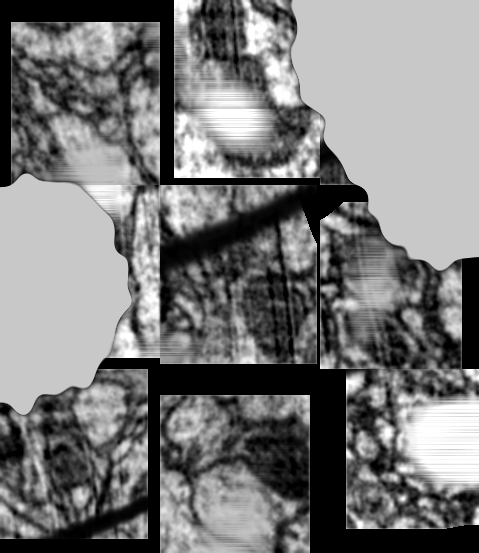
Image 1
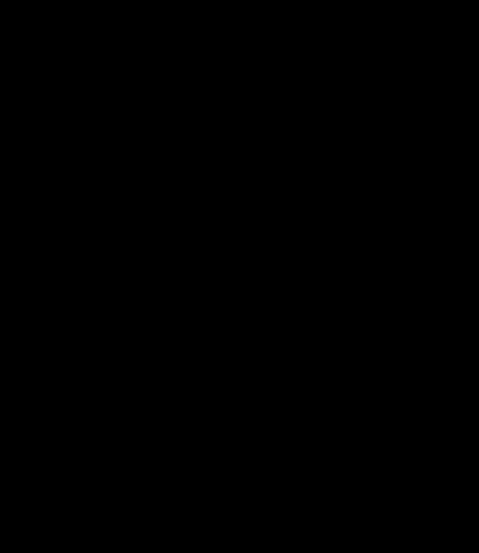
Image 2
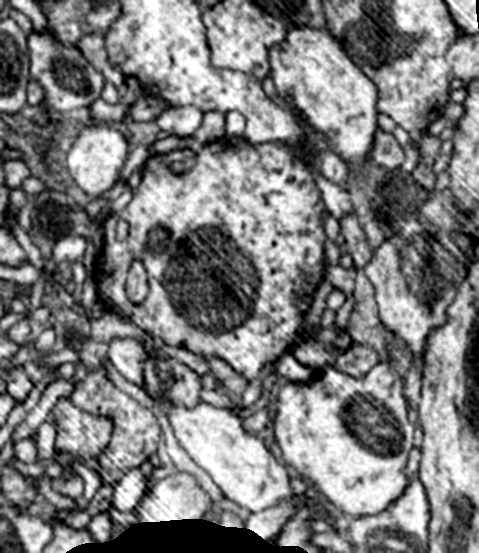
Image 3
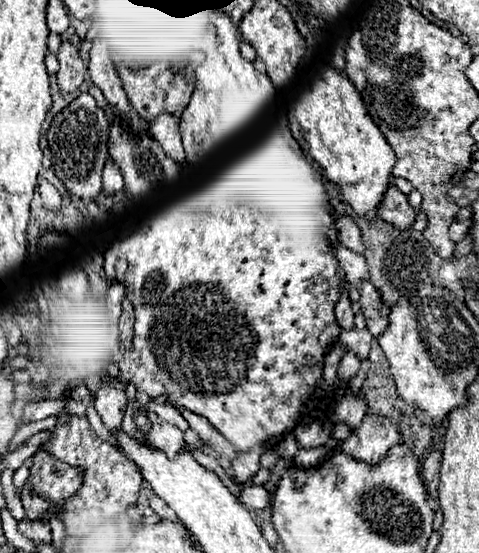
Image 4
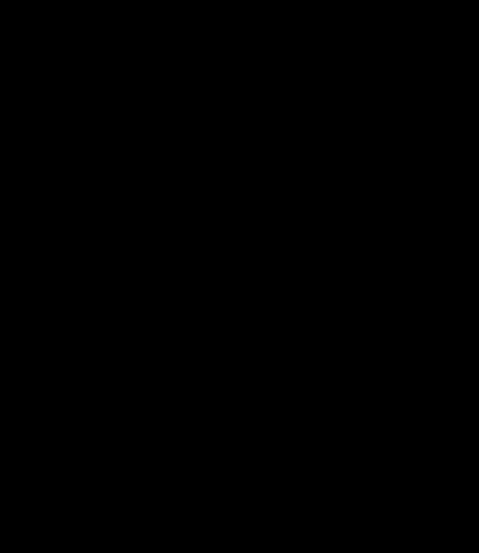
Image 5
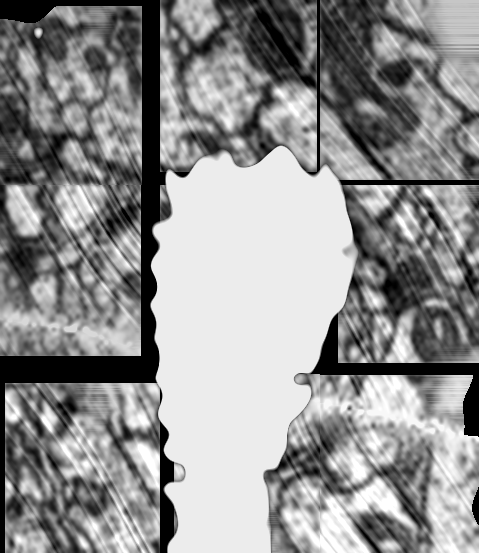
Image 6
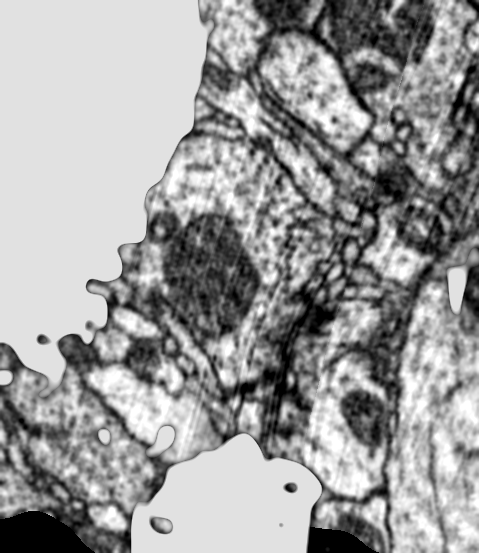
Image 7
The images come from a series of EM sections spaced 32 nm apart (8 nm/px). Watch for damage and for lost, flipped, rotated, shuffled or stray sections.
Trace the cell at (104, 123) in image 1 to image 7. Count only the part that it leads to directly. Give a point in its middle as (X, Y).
(249, 421)

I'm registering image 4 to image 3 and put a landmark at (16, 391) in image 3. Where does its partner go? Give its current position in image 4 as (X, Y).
(0, 433)

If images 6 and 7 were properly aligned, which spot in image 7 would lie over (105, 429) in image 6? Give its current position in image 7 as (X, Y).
(74, 368)

